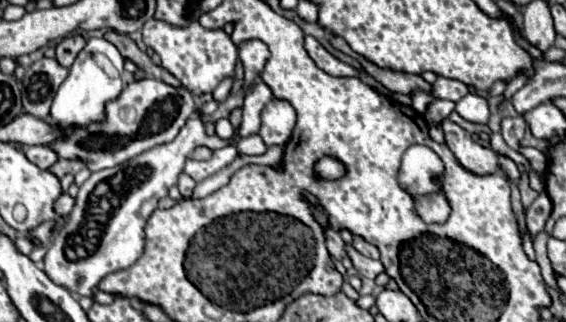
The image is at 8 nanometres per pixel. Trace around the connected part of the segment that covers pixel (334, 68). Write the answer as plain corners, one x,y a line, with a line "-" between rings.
305,36
305,50
309,52
309,56
313,58
313,62
325,70
331,76
357,76
357,70
351,68
349,64
337,60
335,56
331,56
313,36

